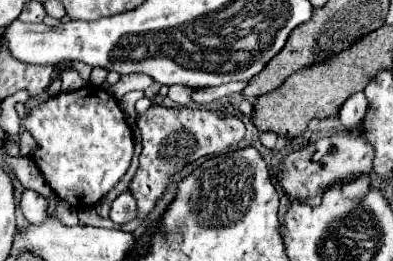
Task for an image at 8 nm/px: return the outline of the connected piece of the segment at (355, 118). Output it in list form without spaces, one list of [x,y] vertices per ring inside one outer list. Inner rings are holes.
[[[355,92],[355,94],[351,94],[351,98],[347,98],[347,102],[339,110],[341,124],[347,130],[357,130],[363,122],[365,112],[367,112],[367,98],[363,92]]]

